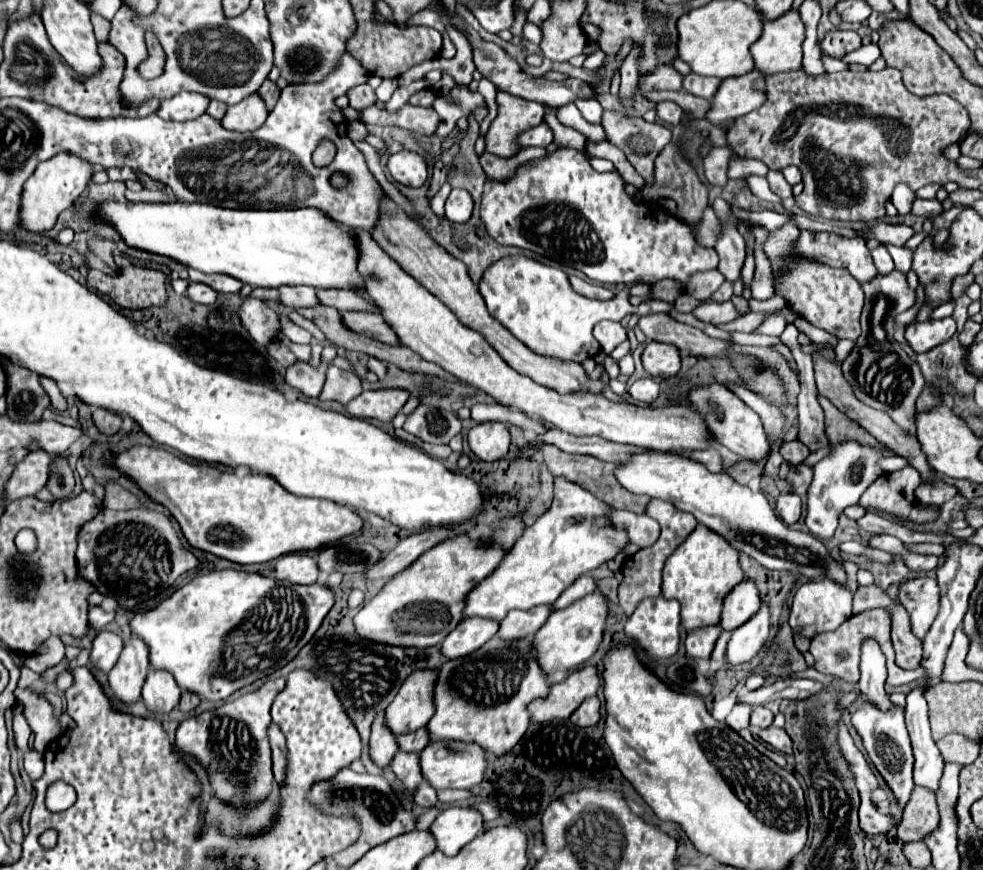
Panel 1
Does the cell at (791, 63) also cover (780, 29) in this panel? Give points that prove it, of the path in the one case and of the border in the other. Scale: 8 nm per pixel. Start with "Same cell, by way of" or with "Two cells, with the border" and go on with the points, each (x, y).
Same cell, by way of (786, 46)

